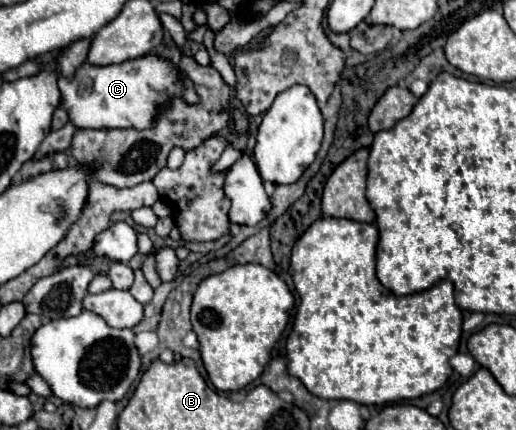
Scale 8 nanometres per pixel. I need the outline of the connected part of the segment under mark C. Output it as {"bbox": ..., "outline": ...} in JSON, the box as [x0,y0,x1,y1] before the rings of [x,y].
{"bbox":[59,54,199,130],"outline":[[[147,54],[109,66],[91,66],[85,62],[73,80],[59,78],[59,88],[63,96],[61,106],[69,112],[69,120],[77,128],[93,130],[147,130],[155,126],[155,110],[159,110],[159,102],[167,102],[171,94],[183,94],[187,102],[199,102],[199,94],[195,94],[191,86],[183,86],[183,78],[179,78],[175,64],[157,54]]]}

